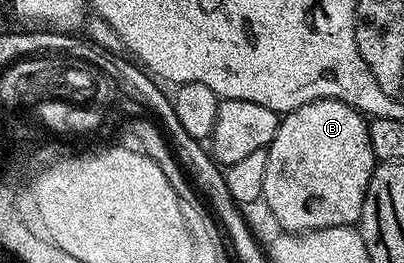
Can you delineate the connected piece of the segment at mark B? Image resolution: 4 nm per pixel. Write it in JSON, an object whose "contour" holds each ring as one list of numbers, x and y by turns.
{"contour":[[315,100,306,106,302,106,293,112,286,112,280,116,280,125,274,134,272,141,268,143,266,149,266,182,264,183,263,203,268,203,268,208,272,211,272,216,281,224,283,231,288,234,307,234,314,230,323,228,333,228,334,226,352,226,359,221,362,214,362,206,366,198,366,190,370,186,372,172,376,168,378,159,374,150,371,148,370,134,368,133,369,121,363,112,359,112,354,106,350,106,341,100]]}

